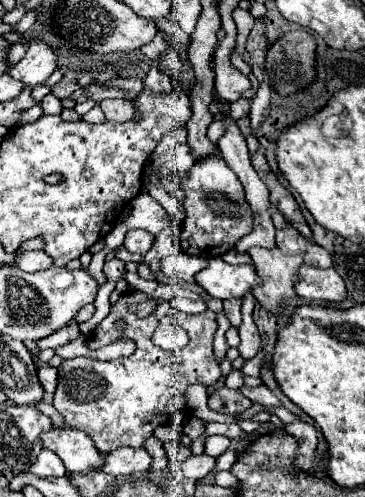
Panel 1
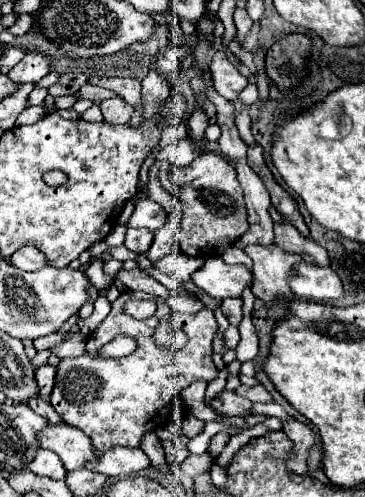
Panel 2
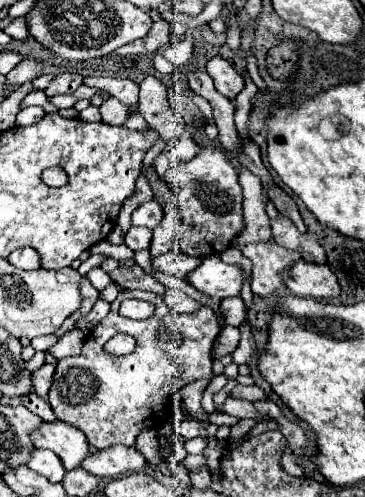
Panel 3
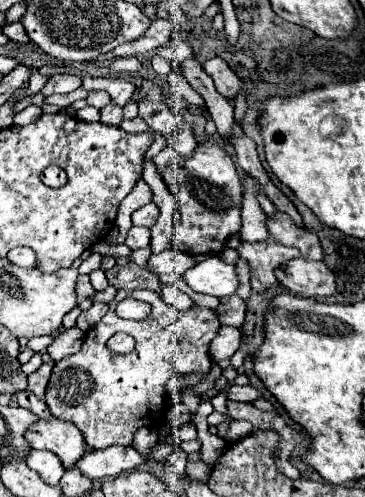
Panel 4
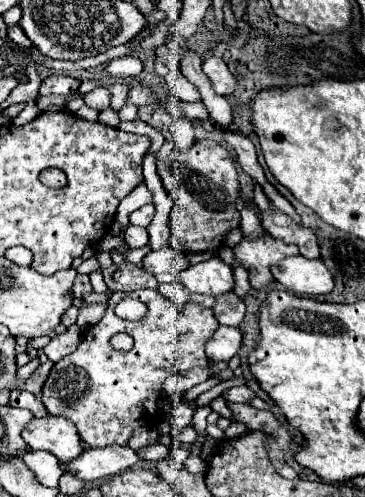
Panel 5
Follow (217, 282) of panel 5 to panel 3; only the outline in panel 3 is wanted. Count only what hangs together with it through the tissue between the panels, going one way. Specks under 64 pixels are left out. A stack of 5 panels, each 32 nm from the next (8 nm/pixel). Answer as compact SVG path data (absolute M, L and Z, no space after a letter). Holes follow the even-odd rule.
M208 256L196 266L192 272L186 274L186 280L200 292L212 298L226 298L238 296L242 288L242 270L232 264L224 264L220 256Z

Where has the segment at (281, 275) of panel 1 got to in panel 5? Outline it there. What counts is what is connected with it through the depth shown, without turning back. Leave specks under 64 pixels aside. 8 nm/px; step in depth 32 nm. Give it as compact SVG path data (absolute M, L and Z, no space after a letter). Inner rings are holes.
M264 234L254 240L242 238L232 248L232 252L234 252L236 262L248 270L250 286L260 288L260 286L274 282L270 266L288 258L288 256L298 254L298 248L296 248L296 244L286 244L284 240Z

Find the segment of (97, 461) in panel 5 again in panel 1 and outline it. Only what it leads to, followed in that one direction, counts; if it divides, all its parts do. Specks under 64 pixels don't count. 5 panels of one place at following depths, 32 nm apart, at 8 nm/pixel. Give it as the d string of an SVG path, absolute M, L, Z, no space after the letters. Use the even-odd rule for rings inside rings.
M116 448L104 454L104 464L98 470L112 476L132 476L136 472L146 472L150 462L152 458L144 448Z

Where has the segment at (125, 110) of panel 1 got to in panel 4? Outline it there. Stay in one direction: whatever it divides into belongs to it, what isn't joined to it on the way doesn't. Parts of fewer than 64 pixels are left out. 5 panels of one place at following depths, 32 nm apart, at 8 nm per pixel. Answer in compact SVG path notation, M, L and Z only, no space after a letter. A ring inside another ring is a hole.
M110 102L106 108L100 110L100 120L110 126L120 126L122 124L122 108Z

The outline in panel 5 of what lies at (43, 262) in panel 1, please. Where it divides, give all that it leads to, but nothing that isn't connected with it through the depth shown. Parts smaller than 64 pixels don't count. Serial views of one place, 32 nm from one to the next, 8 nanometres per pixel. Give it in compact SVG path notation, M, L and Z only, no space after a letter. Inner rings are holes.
M12 246L12 248L6 250L4 258L8 258L10 262L16 262L16 264L30 266L30 262L32 262L32 252L28 252L24 246Z

